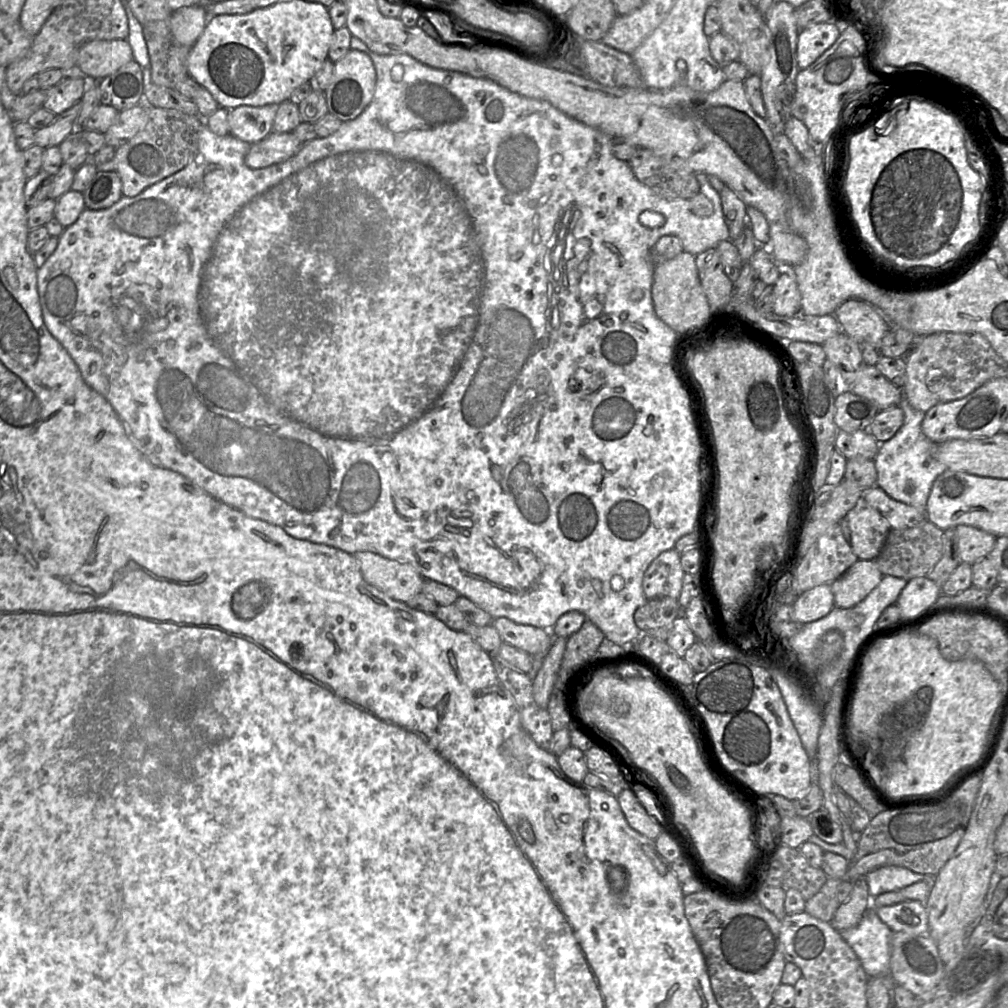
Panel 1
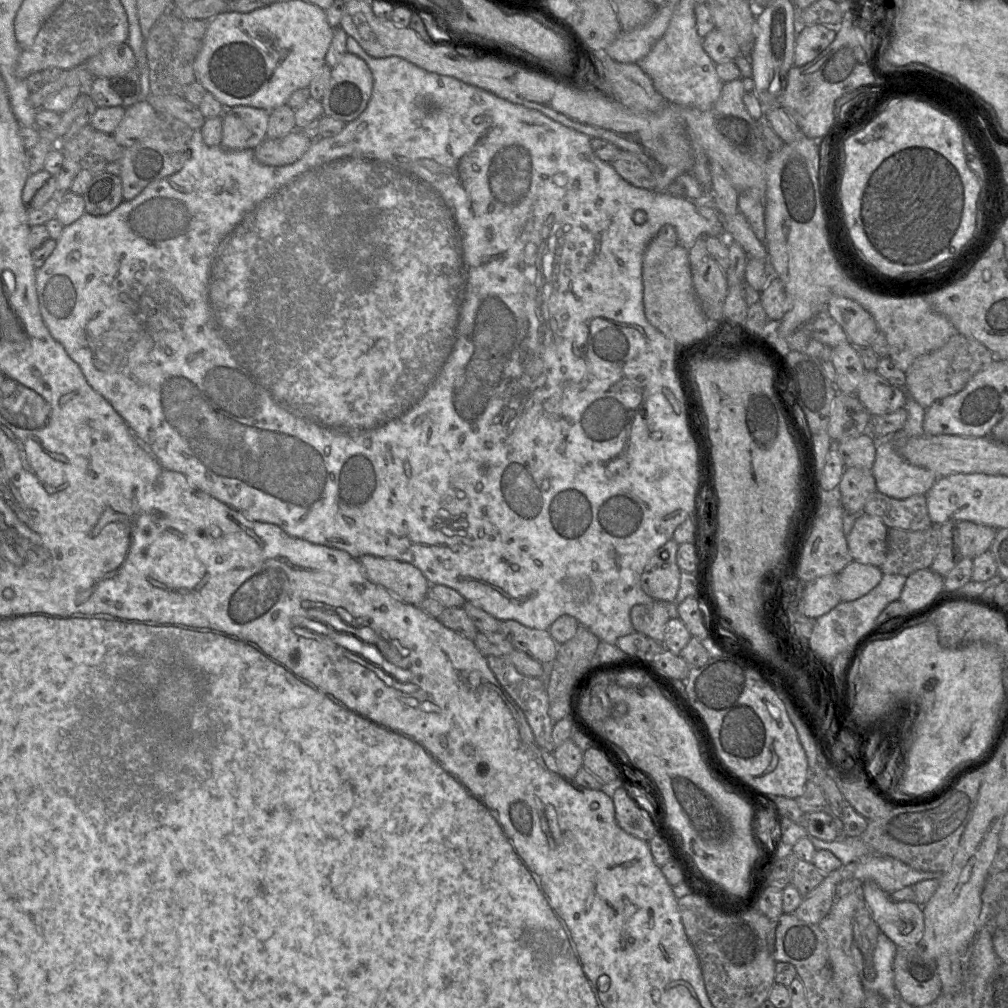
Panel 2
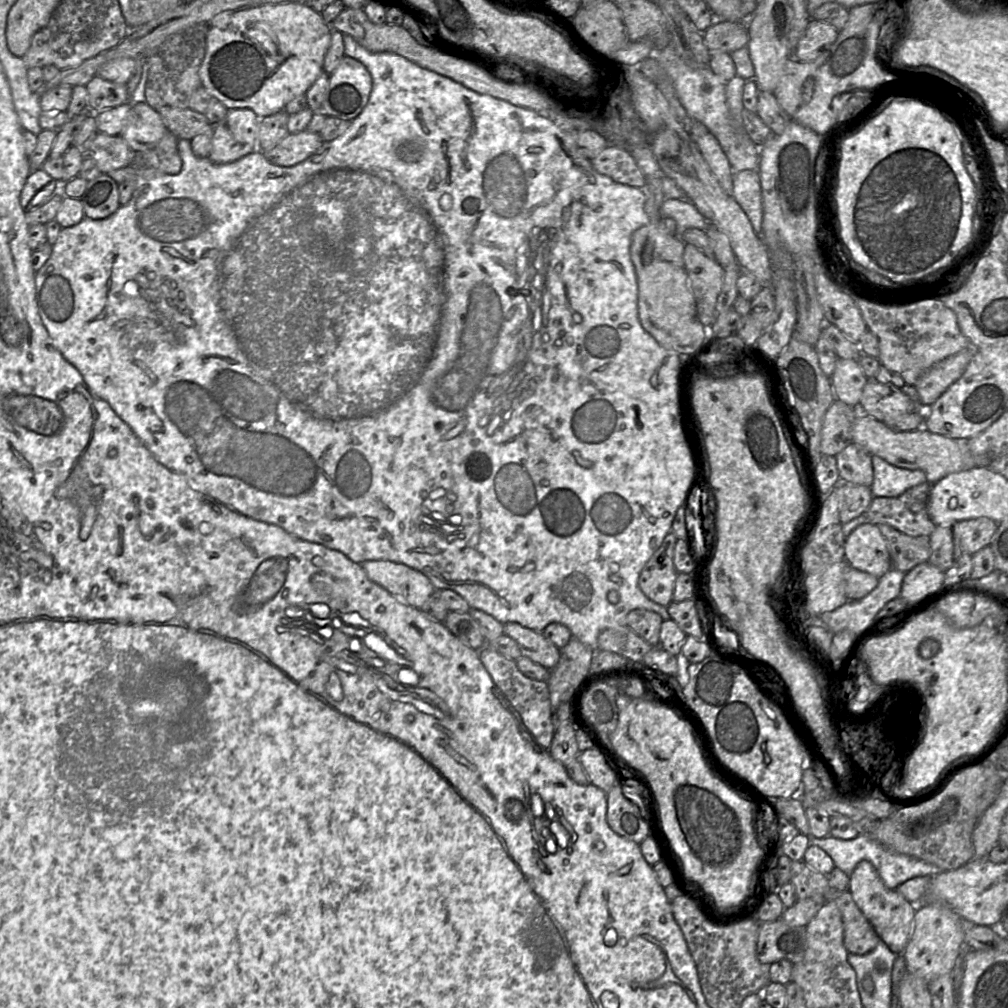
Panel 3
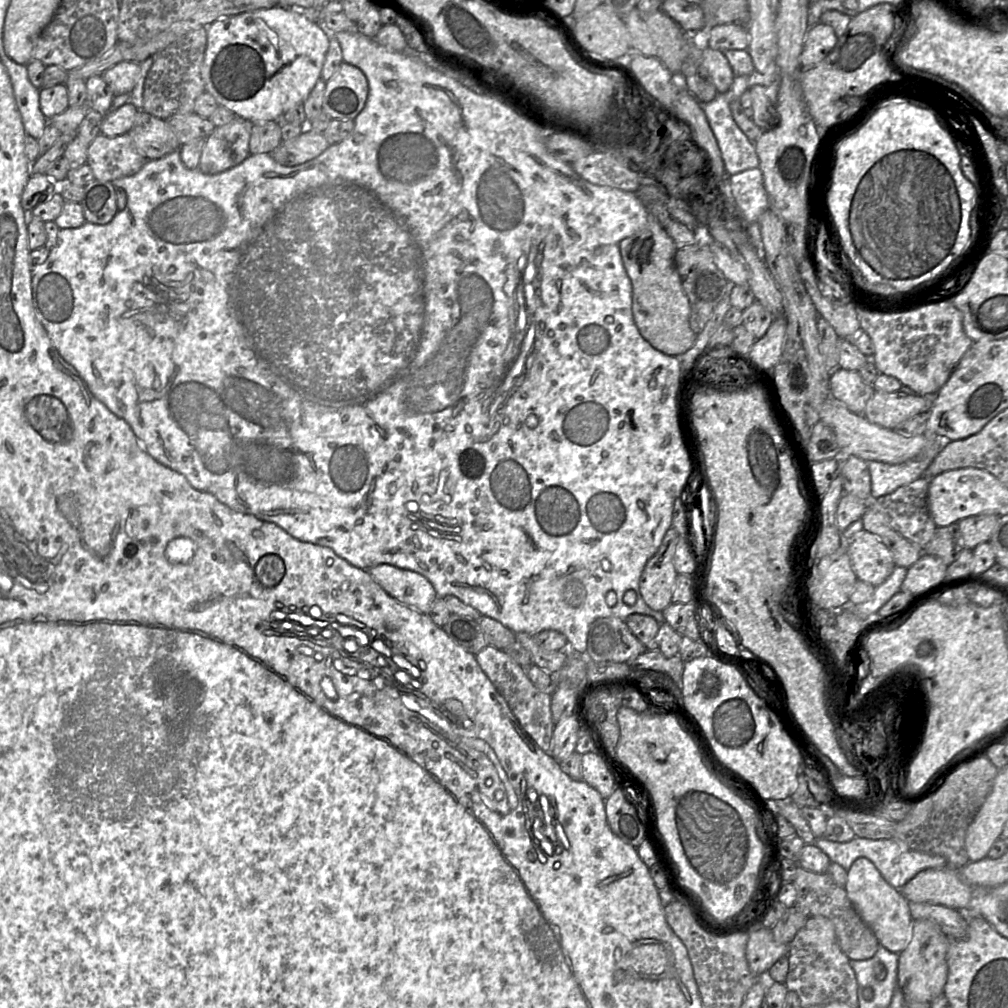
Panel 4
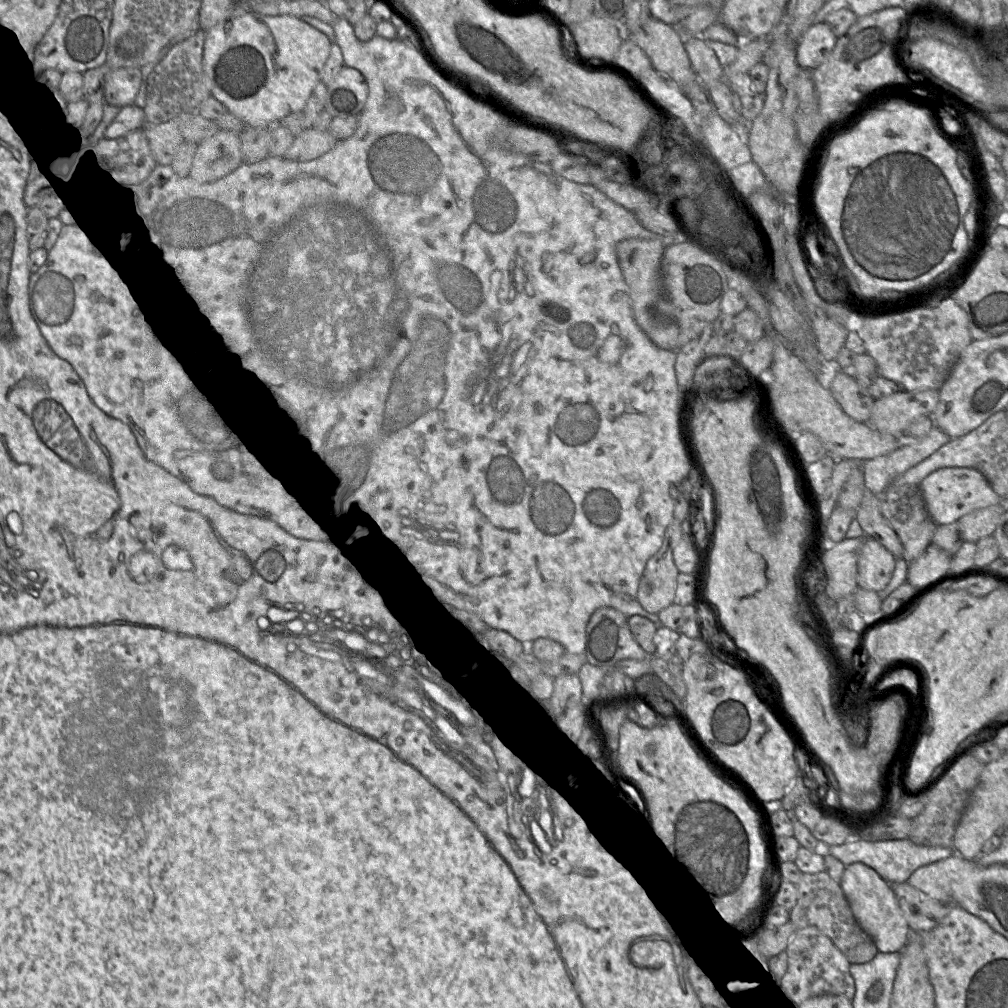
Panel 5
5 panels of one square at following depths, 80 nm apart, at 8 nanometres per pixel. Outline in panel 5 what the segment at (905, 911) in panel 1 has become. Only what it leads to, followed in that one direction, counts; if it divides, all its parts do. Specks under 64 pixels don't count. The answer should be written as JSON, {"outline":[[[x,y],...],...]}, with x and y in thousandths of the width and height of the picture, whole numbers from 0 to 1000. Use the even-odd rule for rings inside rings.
{"outline":[[[846,856],[836,865],[833,880],[852,919],[867,934],[872,944],[894,944],[904,930],[904,923],[892,900],[884,878],[869,864],[855,856]]]}

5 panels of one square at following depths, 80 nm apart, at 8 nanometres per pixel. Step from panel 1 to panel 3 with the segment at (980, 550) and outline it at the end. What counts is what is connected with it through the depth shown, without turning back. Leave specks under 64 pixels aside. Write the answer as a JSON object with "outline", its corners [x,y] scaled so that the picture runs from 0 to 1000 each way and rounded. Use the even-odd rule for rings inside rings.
{"outline":[[[978,513],[949,517],[943,520],[954,549],[966,551],[981,542],[990,524],[990,519]]]}

